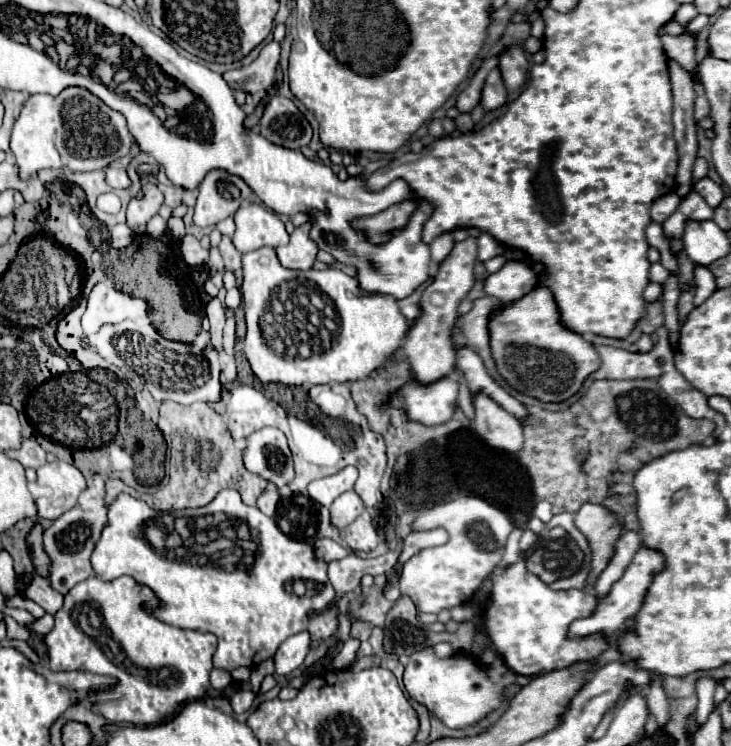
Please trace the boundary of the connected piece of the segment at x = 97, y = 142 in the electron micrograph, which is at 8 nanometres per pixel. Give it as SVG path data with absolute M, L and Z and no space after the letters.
M67 88L59 96L31 96L15 120L11 132L11 152L15 154L21 178L39 172L41 168L71 168L75 172L91 172L109 166L127 156L133 146L133 136L125 116L111 110L97 96L83 88Z

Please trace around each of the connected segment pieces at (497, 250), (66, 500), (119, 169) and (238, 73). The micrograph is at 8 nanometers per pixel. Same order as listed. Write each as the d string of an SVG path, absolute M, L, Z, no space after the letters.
M481 234L479 236L479 256L477 256L477 260L479 262L485 262L485 260L489 260L493 256L503 254L503 250L505 248L491 234Z
M55 460L37 468L37 484L49 488L47 496L35 500L37 516L57 520L63 512L77 506L77 498L87 488L85 476L63 460Z
M109 166L107 168L107 184L111 188L129 188L131 180L123 166Z
M271 40L269 44L265 44L265 48L261 50L259 58L253 64L249 64L247 68L229 70L223 74L223 78L227 80L227 84L231 84L233 90L241 88L247 94L257 94L261 90L269 90L273 86L279 52L281 52L279 42Z

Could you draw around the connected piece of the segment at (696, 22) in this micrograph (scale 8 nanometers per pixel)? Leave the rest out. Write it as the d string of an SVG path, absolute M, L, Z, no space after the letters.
M699 14L699 16L695 16L693 20L689 20L687 22L687 26L685 26L685 32L689 34L689 36L693 36L693 38L697 38L699 36L699 32L707 26L707 22L709 22L709 16L705 16L705 14Z

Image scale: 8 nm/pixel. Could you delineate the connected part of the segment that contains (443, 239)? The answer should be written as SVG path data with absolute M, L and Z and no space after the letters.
M445 232L431 242L431 260L435 266L439 266L449 254L451 254L451 234Z

